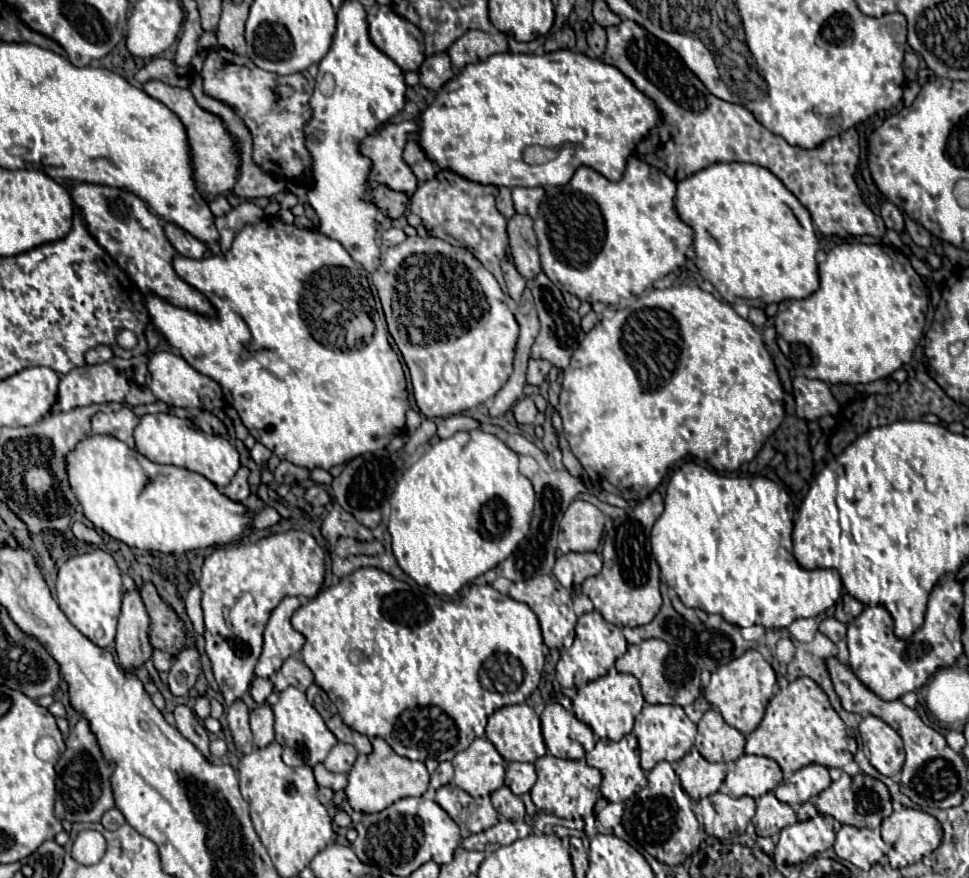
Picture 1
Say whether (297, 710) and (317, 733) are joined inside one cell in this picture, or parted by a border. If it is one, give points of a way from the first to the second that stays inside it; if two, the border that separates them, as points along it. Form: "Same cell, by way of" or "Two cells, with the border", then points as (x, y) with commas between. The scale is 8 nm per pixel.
Same cell, by way of (307, 721)

